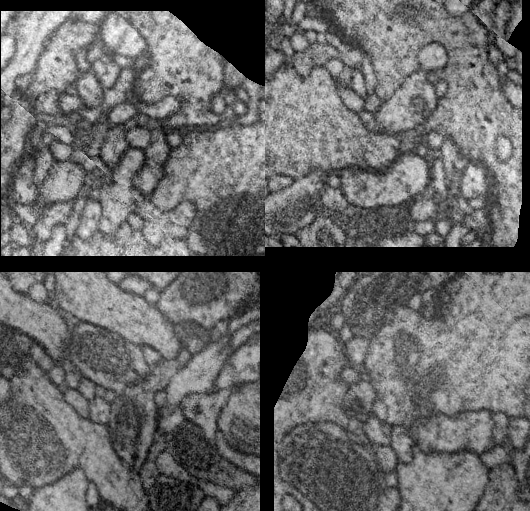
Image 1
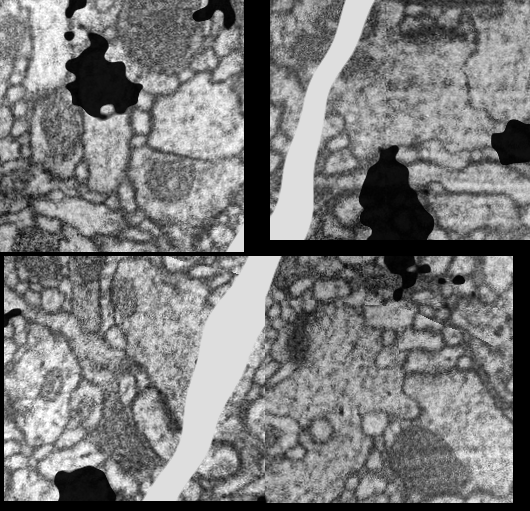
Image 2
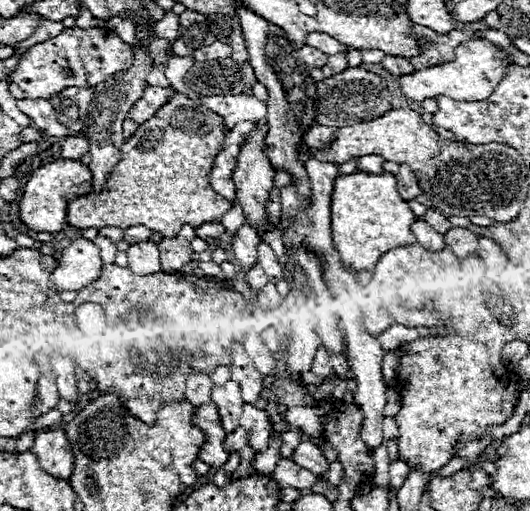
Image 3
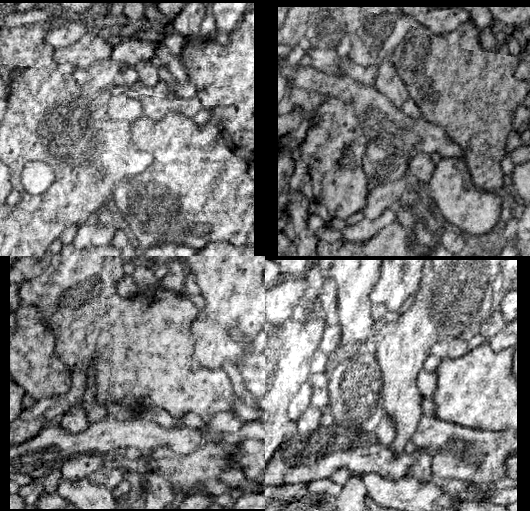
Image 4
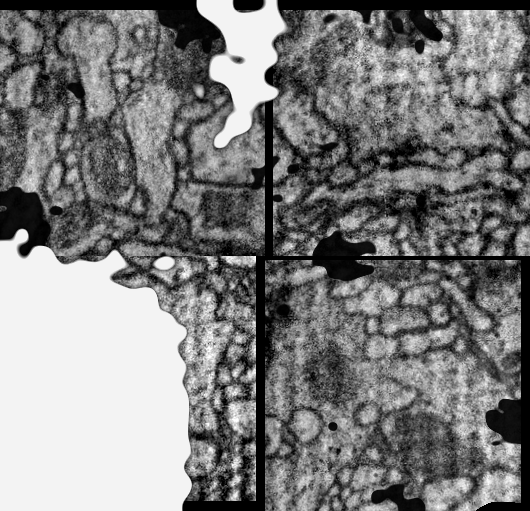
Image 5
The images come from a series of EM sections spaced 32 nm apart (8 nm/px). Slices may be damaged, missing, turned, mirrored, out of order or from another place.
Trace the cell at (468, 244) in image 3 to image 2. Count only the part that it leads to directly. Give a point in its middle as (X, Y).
(228, 41)

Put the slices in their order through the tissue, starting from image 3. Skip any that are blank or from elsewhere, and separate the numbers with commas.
3, 4, 5, 1, 2

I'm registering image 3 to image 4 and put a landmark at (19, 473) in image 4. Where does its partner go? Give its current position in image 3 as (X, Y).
(289, 281)

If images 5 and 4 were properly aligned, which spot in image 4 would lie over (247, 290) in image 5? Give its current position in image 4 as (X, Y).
(510, 46)

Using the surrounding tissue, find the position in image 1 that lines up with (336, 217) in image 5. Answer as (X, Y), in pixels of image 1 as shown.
(11, 198)

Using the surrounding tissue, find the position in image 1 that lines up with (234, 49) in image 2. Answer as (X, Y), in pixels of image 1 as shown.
(388, 430)

